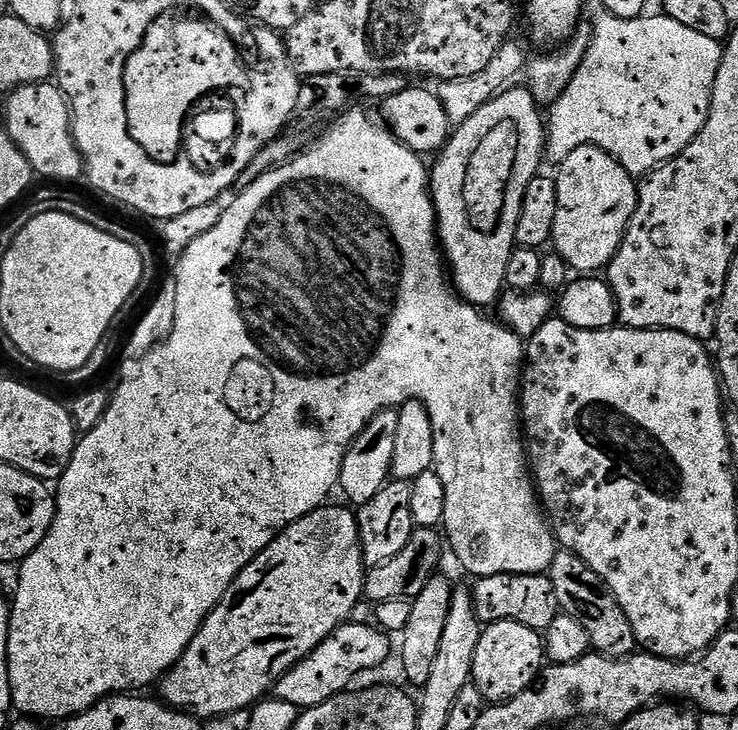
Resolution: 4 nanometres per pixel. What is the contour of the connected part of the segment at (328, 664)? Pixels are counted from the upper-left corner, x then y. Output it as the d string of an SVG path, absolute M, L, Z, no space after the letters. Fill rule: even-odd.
M345 622L326 638L302 662L298 662L278 681L274 689L275 699L290 702L297 710L313 708L330 698L347 692L353 687L352 679L367 668L376 668L388 660L389 633L372 624Z

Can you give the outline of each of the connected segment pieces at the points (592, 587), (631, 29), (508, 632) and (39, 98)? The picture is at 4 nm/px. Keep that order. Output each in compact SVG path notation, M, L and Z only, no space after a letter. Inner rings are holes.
M557 551L546 575L554 586L561 613L578 618L578 622L582 622L582 627L586 629L586 634L590 634L591 651L615 660L631 656L637 651L636 635L634 626L630 626L630 618L626 618L622 606L618 606L608 584L602 582L602 578L598 578L598 574L594 574L594 570L590 570L590 566L586 566L586 562L582 562L576 552Z
M603 10L597 12L596 20L591 21L590 50L586 50L582 66L570 78L570 86L551 105L552 113L547 113L546 160L552 166L559 166L578 146L593 144L612 155L632 177L643 178L682 154L702 130L712 105L712 87L720 69L722 44L663 14L645 14L627 20Z
M499 620L487 625L478 638L478 650L474 650L474 666L471 683L482 690L482 698L489 704L504 701L522 694L536 681L546 664L543 635L522 622Z
M45 82L42 84L27 84L21 88L15 88L13 92L7 93L6 99L8 100L4 104L4 112L2 112L2 118L6 122L6 130L10 134L10 138L14 138L14 146L18 146L18 150L22 150L22 154L26 154L26 162L30 162L33 173L37 177L45 176L48 180L76 180L81 179L82 176L82 161L80 159L80 151L78 146L74 142L72 137L72 111L68 108L68 99L64 97L64 91L52 82Z

